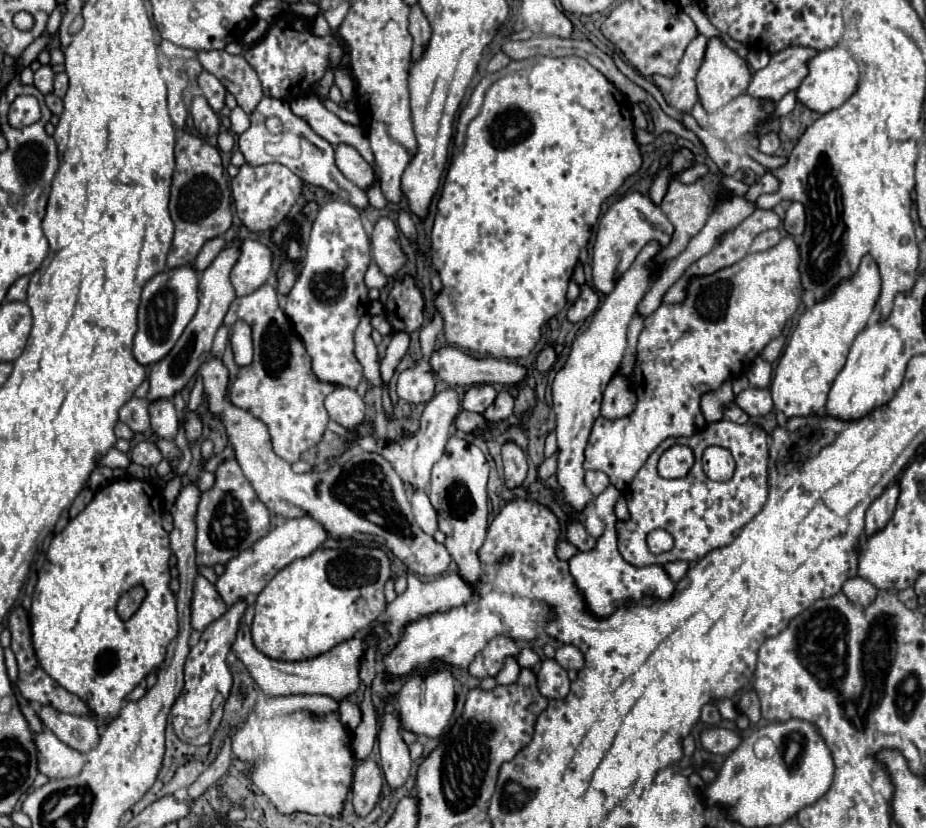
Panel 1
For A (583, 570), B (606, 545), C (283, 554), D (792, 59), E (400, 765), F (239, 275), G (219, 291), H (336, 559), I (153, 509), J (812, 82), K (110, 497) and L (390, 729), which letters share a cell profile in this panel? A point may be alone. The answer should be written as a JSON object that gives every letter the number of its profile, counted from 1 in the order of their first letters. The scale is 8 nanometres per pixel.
{"A":1,"B":1,"C":2,"D":3,"E":4,"F":5,"G":6,"H":7,"I":8,"J":9,"K":8,"L":4}

